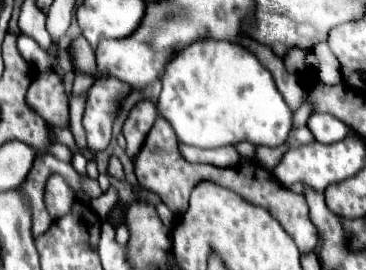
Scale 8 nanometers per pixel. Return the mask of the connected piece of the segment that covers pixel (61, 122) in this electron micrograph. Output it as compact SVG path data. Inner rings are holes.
M40 72L34 76L26 92L26 104L52 128L66 128L70 122L68 96L56 72Z

